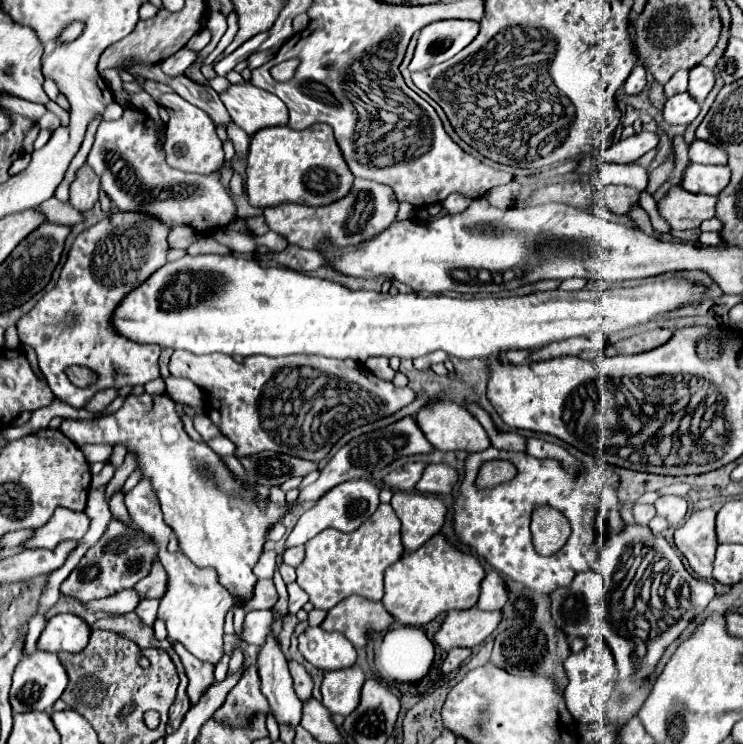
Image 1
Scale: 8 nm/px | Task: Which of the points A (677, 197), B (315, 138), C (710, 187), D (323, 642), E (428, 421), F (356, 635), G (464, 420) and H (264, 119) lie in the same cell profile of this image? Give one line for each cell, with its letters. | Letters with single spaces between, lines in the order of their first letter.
A
B
C
D
E G
F
H

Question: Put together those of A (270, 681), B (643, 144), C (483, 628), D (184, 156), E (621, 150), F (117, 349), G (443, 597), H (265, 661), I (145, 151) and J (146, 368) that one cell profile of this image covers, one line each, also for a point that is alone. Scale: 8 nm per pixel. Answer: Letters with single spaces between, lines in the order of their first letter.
A H
B E
C
D
F J
G
I

